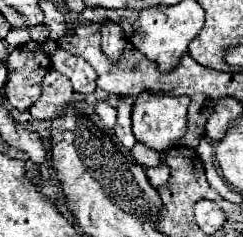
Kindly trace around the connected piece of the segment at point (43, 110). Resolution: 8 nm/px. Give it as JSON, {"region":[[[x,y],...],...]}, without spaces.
{"region":[[[50,68],[43,80],[43,94],[29,108],[29,112],[39,120],[49,120],[55,114],[59,114],[65,106],[81,108],[81,104],[73,100],[73,94],[75,92],[73,92],[69,78]]]}

